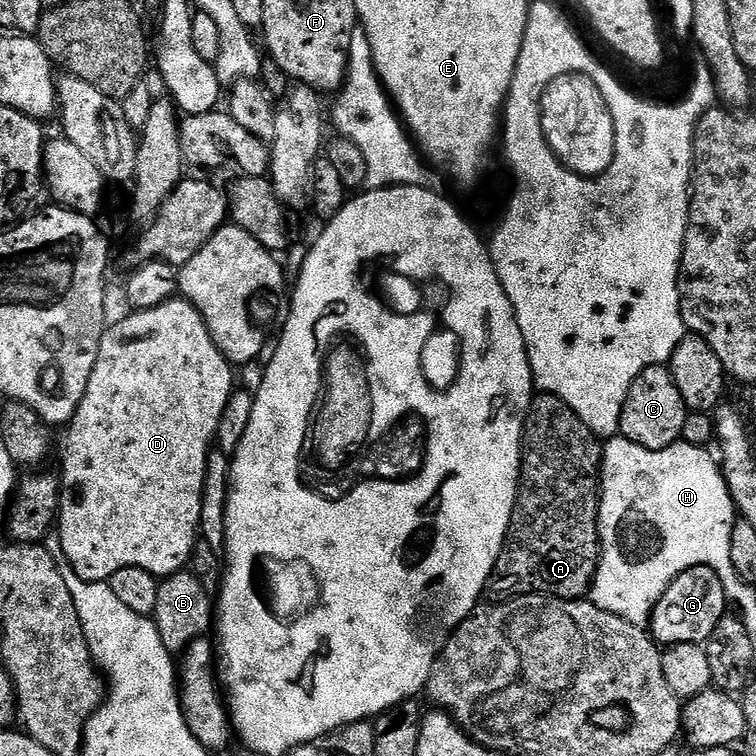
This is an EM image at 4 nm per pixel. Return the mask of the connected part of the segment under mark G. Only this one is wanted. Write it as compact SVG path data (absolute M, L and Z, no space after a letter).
M688 568L652 607L650 635L661 646L704 644L710 638L710 634L714 634L714 626L718 626L728 607L728 597L724 595L722 582L713 568Z

